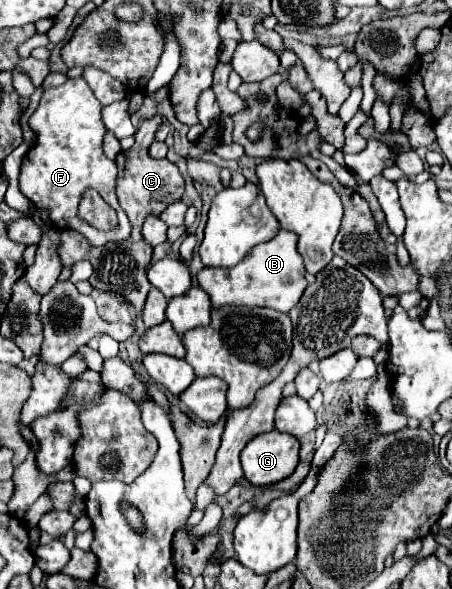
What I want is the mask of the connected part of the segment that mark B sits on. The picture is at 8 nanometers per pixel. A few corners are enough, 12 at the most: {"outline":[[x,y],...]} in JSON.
{"outline":[[294,233],[230,271],[204,267],[198,285],[216,309],[288,313],[306,289]]}

